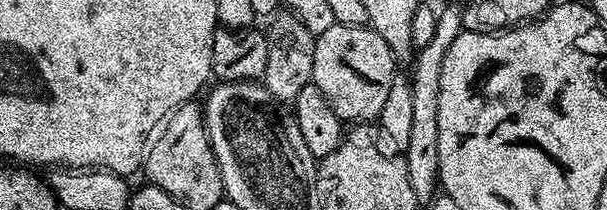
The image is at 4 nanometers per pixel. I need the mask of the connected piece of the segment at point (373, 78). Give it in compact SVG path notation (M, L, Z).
M334 23L328 30L316 36L314 42L314 74L312 83L328 98L328 106L344 122L350 120L377 121L388 90L396 75L394 51L369 26L344 26Z

